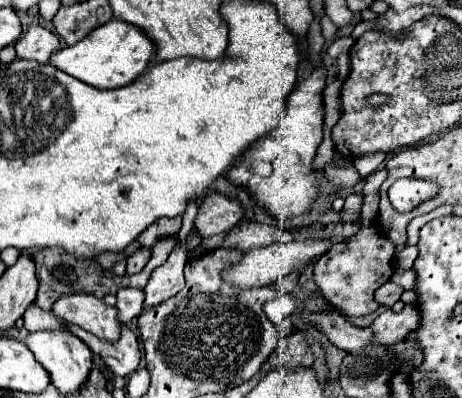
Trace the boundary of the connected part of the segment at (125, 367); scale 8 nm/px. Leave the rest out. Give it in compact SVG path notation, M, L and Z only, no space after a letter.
M65 323L67 329L77 335L81 341L85 341L85 345L95 353L101 355L101 359L105 361L105 365L121 377L131 375L133 371L137 371L139 367L139 359L141 359L141 351L139 351L139 343L137 343L137 335L127 327L121 325L121 337L117 341L105 341L95 337L93 333L81 329L79 325L73 323Z

